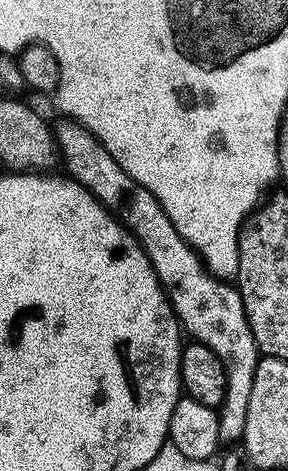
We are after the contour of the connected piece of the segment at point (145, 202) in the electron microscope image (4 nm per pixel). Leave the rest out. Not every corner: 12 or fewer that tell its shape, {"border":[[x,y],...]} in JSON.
{"border":[[72,119],[64,172],[143,247],[178,325],[227,371],[219,439],[240,442],[259,350],[215,277],[155,195]]}

